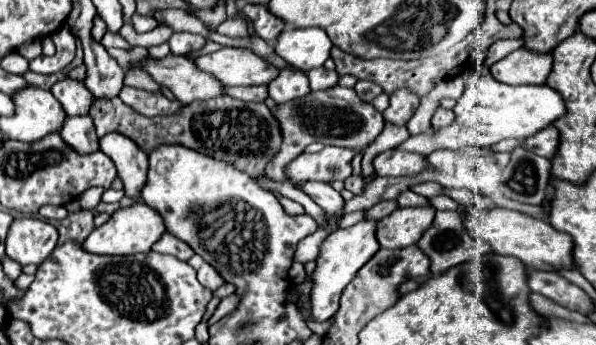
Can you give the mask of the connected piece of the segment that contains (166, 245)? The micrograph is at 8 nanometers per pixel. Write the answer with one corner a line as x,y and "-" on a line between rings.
164,233
164,235
156,241
156,245
152,245
152,251
156,251
156,253
166,253
166,255
174,255
174,257
178,257
180,261
188,261
188,259
194,255
194,251
190,249
188,243
176,239
174,235
168,235
168,233

